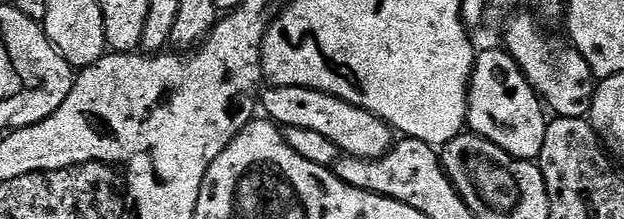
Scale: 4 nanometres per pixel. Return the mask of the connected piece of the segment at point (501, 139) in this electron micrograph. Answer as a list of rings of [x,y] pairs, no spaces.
[[[480,50],[475,56],[475,67],[471,70],[471,84],[467,86],[466,126],[482,139],[493,141],[493,145],[505,149],[505,153],[509,153],[515,159],[538,160],[541,145],[545,145],[545,133],[549,122],[544,104],[539,96],[532,92],[527,78],[523,76],[523,70],[512,61],[506,50],[498,50]]]

